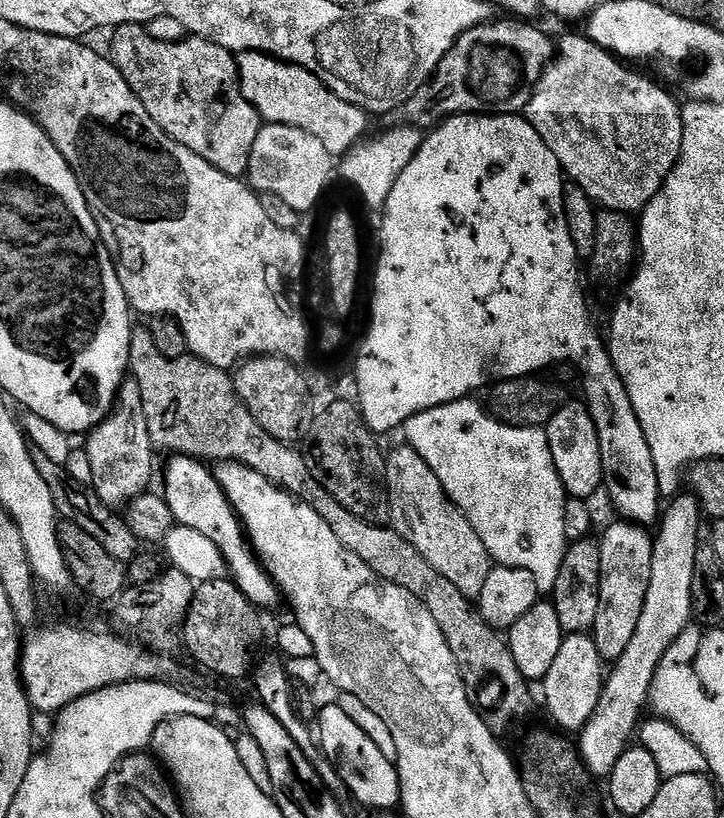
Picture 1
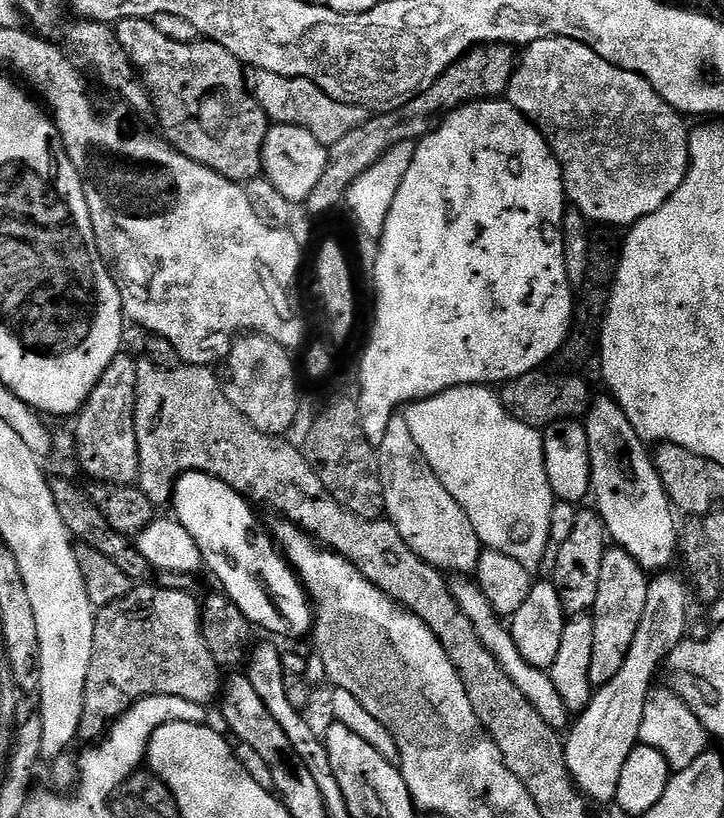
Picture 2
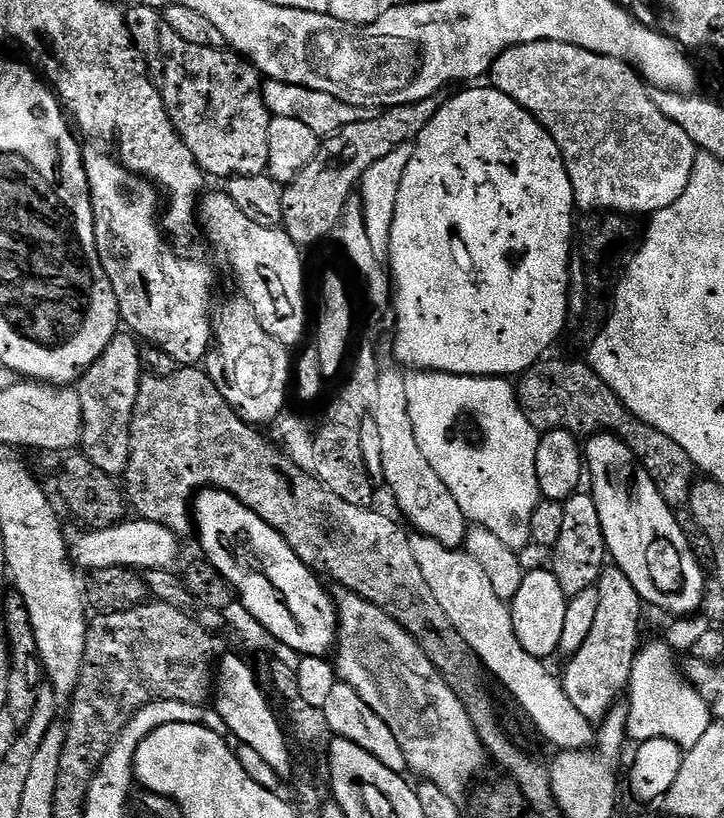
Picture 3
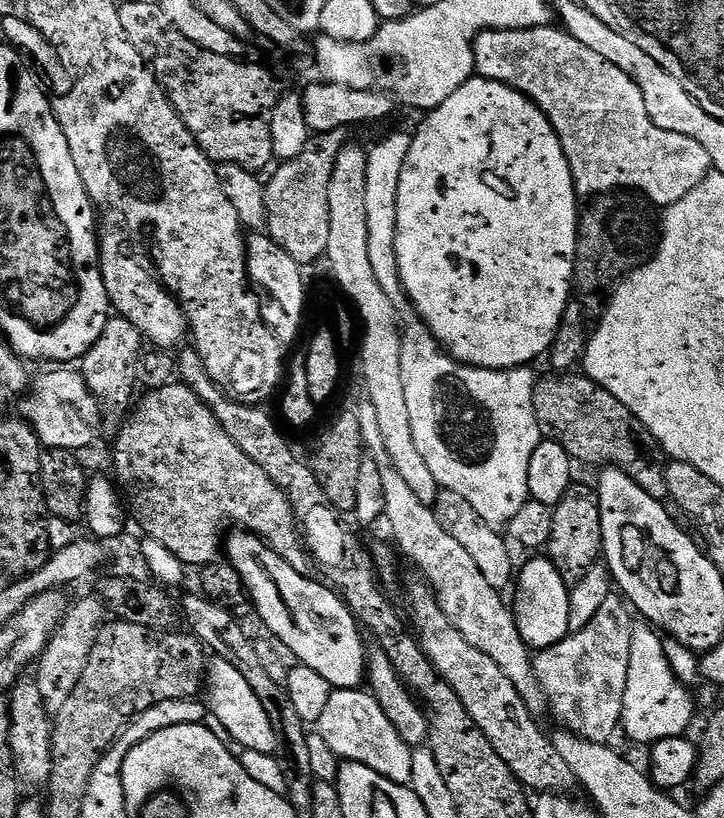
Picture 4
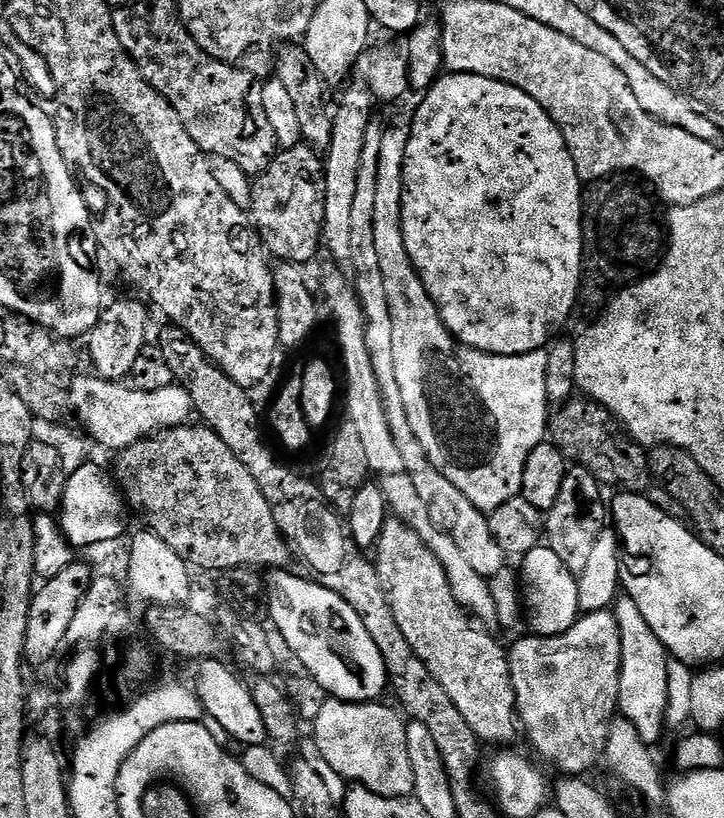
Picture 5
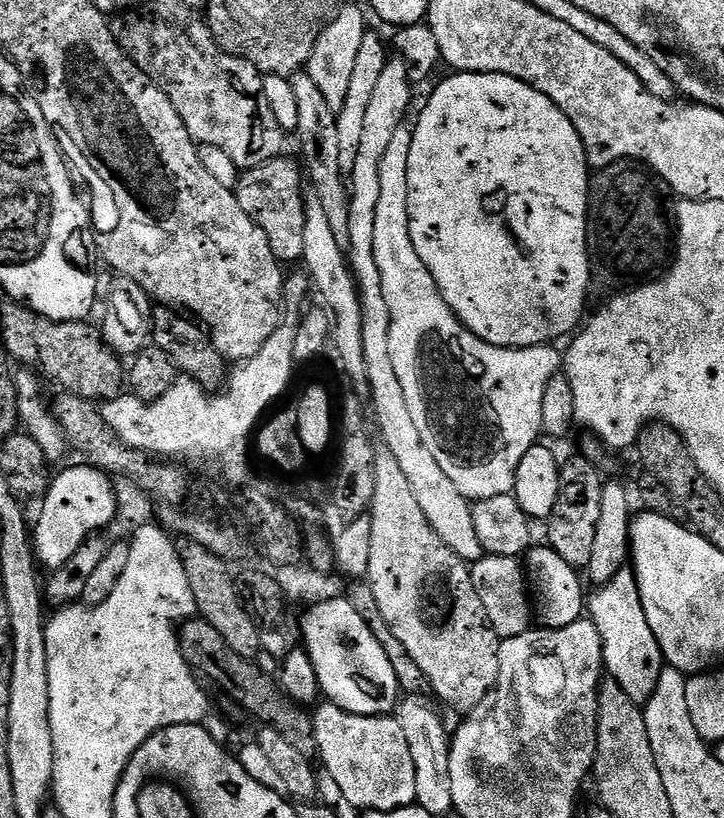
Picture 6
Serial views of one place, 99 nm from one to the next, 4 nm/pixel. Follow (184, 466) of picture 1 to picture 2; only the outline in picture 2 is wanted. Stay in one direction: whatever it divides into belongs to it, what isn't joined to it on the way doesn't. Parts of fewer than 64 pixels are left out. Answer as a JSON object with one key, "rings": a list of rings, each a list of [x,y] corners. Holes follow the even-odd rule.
{"rings":[[[187,472],[176,481],[176,490],[172,493],[172,504],[176,512],[175,519],[179,520],[194,538],[198,550],[204,558],[206,568],[216,575],[216,580],[221,584],[223,595],[232,599],[234,606],[246,614],[246,618],[257,629],[265,628],[268,632],[273,632],[273,637],[289,636],[296,640],[299,636],[304,636],[313,631],[314,613],[312,602],[308,599],[308,593],[304,591],[303,584],[291,564],[284,559],[275,539],[266,529],[260,525],[260,520],[256,517],[257,509],[243,496],[237,494],[233,488],[226,486],[218,478],[210,474],[201,472]]]}

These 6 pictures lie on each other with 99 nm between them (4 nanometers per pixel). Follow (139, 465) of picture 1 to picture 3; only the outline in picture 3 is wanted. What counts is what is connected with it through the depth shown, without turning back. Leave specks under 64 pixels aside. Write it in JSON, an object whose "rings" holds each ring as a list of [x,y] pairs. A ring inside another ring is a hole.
{"rings":[[[127,330],[117,331],[116,337],[78,381],[82,402],[82,434],[79,447],[82,455],[94,462],[98,470],[113,478],[123,477],[130,462],[130,426],[142,379],[142,344]]]}

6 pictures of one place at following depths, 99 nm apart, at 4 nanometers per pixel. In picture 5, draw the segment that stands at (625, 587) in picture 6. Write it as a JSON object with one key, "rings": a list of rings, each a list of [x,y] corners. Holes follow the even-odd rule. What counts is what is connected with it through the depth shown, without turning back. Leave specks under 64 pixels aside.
{"rings":[[[624,594],[614,605],[618,634],[622,634],[622,670],[620,671],[619,715],[634,722],[634,730],[642,734],[642,742],[656,746],[660,735],[666,732],[664,715],[667,708],[667,662],[668,651],[658,642],[658,634],[650,630],[650,622],[642,618],[642,610],[634,598]]]}

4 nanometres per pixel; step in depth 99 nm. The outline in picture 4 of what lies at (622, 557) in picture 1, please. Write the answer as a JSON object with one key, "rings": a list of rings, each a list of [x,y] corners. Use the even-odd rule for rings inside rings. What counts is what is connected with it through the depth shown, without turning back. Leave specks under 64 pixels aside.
{"rings":[[[623,595],[608,596],[586,627],[565,636],[554,646],[539,649],[534,656],[536,677],[544,687],[550,712],[552,708],[567,731],[595,744],[608,744],[621,727],[626,674],[630,674],[630,638],[634,623],[631,615]]]}

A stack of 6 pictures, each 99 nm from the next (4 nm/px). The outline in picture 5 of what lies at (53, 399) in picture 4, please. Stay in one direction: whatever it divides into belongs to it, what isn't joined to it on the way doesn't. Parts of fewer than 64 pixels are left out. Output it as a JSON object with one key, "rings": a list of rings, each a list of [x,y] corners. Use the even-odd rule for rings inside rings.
{"rings":[[[80,376],[67,385],[71,411],[84,423],[83,431],[89,437],[115,450],[129,448],[134,442],[146,440],[166,428],[176,428],[193,419],[194,409],[190,394],[179,386],[139,392],[124,382],[103,380],[101,376]]]}

